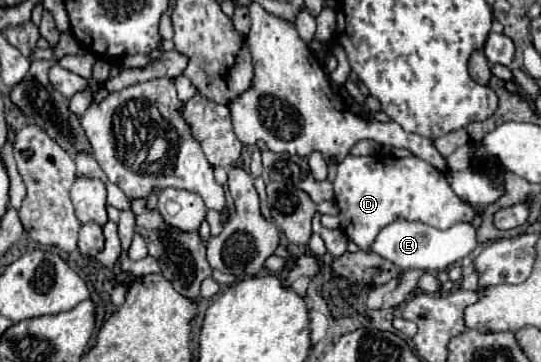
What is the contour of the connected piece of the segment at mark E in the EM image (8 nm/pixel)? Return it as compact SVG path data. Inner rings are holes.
M396 219L386 225L372 243L372 251L384 259L396 263L402 271L408 269L424 269L424 271L442 271L444 267L464 259L476 247L476 227L472 223L456 223L448 229L436 229L426 223Z

